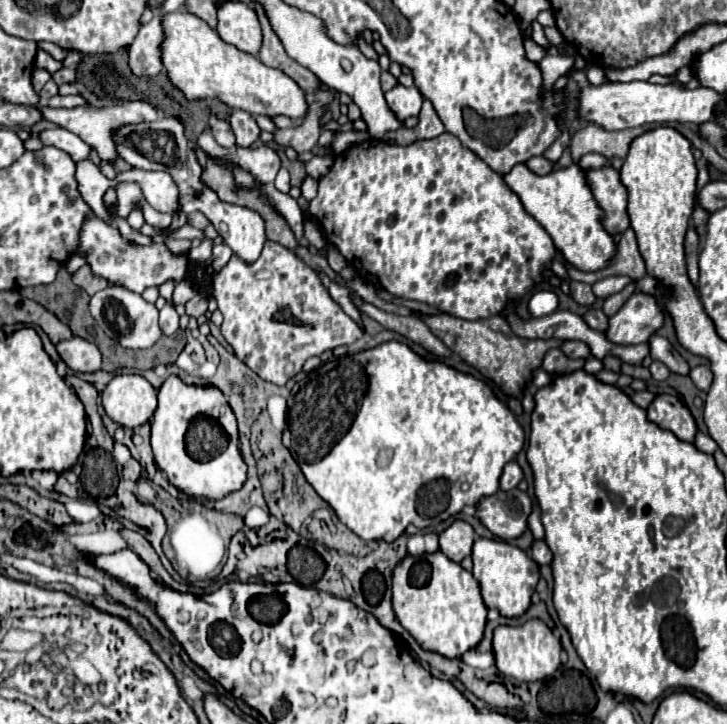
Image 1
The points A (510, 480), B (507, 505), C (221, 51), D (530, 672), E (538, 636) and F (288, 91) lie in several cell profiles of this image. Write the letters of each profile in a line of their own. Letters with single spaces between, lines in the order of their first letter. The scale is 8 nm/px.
A
B
C F
D E

